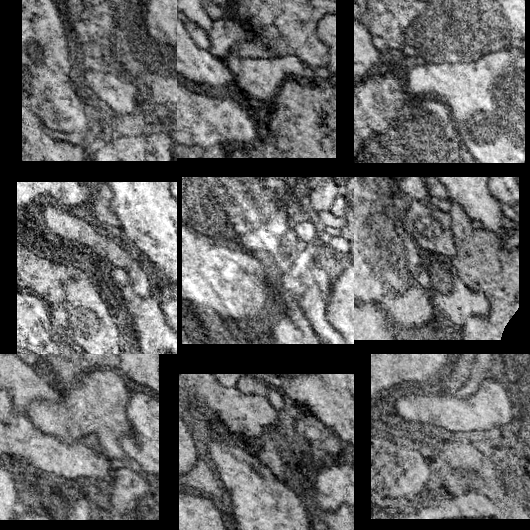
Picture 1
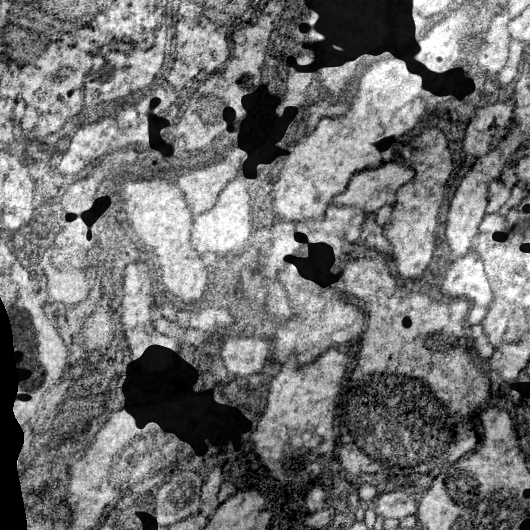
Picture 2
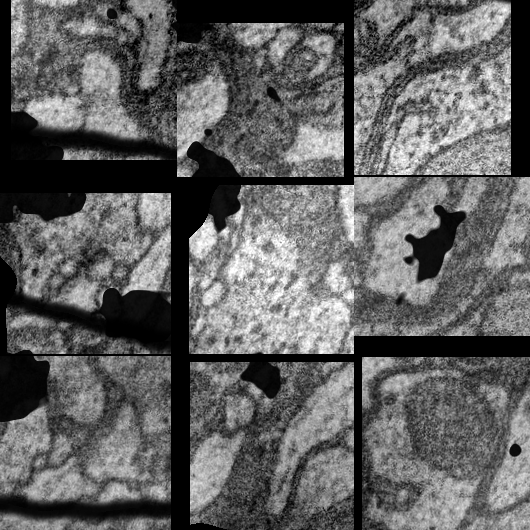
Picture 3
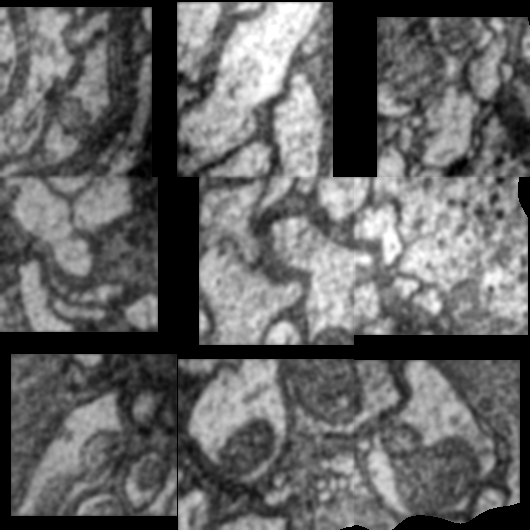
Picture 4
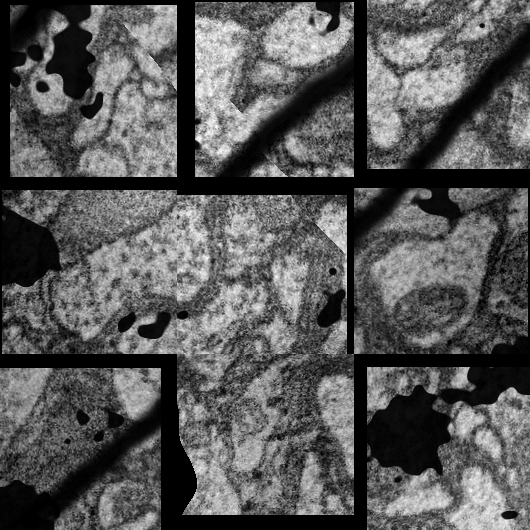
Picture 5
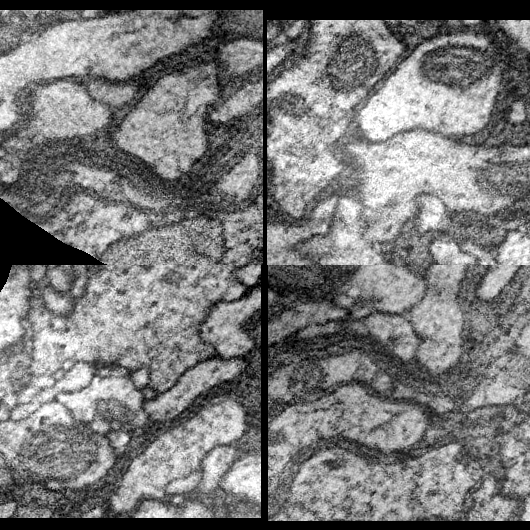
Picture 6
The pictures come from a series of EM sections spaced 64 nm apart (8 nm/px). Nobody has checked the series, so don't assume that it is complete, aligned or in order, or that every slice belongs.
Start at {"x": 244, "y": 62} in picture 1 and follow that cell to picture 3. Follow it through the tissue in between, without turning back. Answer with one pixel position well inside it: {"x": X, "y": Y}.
{"x": 157, "y": 204}

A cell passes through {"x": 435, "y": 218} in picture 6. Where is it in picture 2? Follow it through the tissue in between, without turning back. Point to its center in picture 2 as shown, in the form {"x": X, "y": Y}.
{"x": 244, "y": 357}

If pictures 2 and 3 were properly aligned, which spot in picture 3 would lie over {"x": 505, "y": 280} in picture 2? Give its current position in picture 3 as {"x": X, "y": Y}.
{"x": 117, "y": 203}

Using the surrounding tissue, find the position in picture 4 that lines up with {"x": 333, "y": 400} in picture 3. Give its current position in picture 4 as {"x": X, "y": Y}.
{"x": 296, "y": 13}

